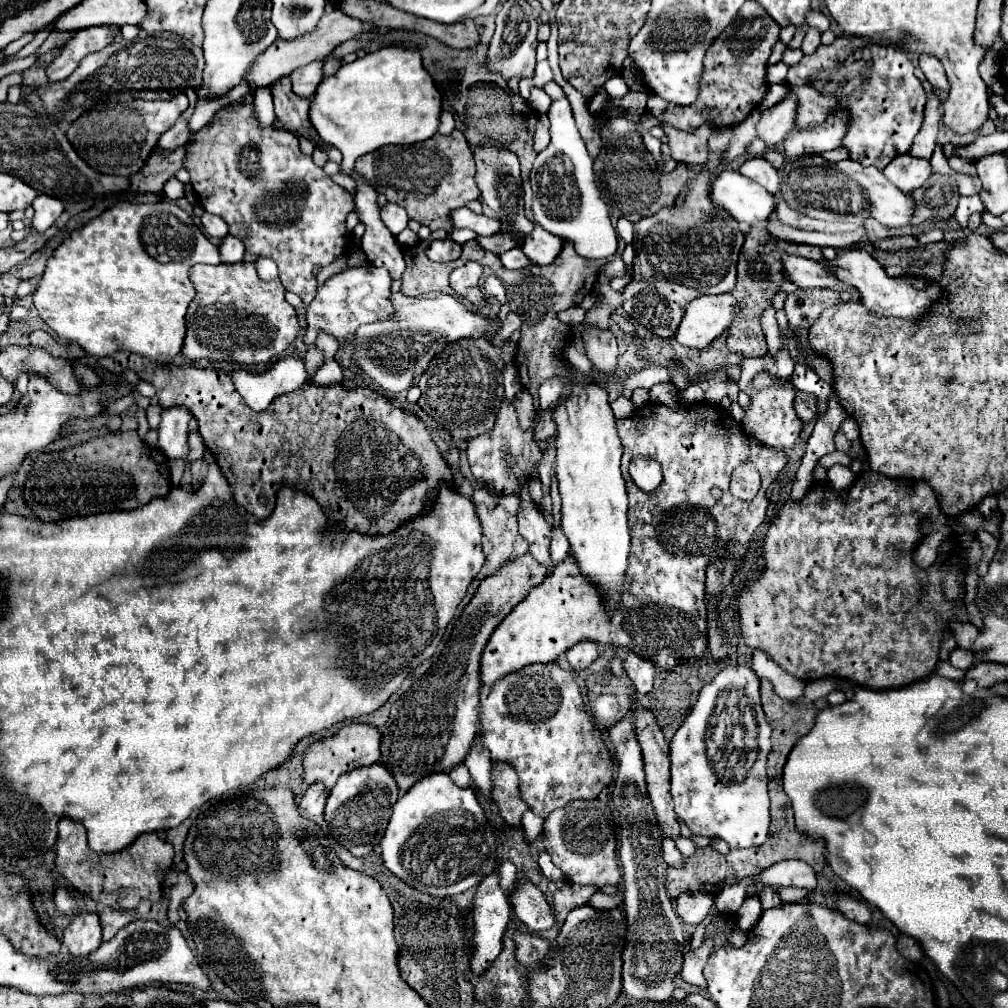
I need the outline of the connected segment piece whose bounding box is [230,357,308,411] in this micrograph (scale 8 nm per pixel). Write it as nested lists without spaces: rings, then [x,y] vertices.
[[[282,357],[272,369],[262,375],[234,369],[230,377],[236,385],[236,391],[242,393],[244,401],[254,411],[264,411],[272,399],[296,391],[308,379],[304,363],[298,357]]]

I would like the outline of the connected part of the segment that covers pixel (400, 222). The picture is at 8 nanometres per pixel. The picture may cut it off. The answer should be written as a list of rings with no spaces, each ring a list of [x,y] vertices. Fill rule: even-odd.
[[[386,203],[380,209],[380,217],[384,221],[384,225],[390,229],[392,235],[398,235],[400,231],[404,231],[408,227],[408,215],[404,211],[404,207],[396,205],[396,203]]]

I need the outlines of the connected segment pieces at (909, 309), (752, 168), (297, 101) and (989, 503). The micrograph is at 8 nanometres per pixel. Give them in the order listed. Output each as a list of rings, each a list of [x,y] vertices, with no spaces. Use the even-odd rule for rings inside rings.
[[[862,247],[844,249],[830,263],[836,265],[836,277],[840,277],[840,281],[844,281],[846,285],[856,287],[860,291],[860,301],[870,311],[874,311],[878,317],[908,317],[908,319],[914,319],[914,317],[924,315],[928,311],[928,307],[940,299],[940,289],[938,287],[926,287],[924,291],[918,291],[910,285],[908,279],[888,277],[884,267]]]
[[[750,157],[750,159],[746,159],[738,167],[738,171],[744,177],[750,177],[756,183],[764,185],[772,195],[776,195],[780,191],[780,173],[764,157]]]
[[[290,77],[280,79],[274,87],[274,105],[276,105],[276,119],[282,123],[282,127],[290,133],[294,133],[296,137],[306,137],[310,139],[318,149],[320,149],[320,141],[316,141],[310,133],[310,129],[306,125],[310,125],[308,121],[308,107],[310,103],[306,103],[302,97],[296,97],[296,93],[290,87]]]
[[[984,497],[984,501],[978,505],[978,509],[984,517],[992,517],[998,511],[998,499],[996,497]]]

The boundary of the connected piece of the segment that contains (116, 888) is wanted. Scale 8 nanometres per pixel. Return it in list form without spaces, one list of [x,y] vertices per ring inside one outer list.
[[[62,819],[58,823],[58,841],[56,841],[56,867],[58,871],[80,891],[90,895],[96,903],[120,907],[120,909],[136,909],[140,899],[150,899],[152,903],[162,901],[164,873],[172,867],[174,847],[164,841],[158,833],[140,835],[130,847],[120,853],[100,855],[88,849],[86,845],[86,829],[72,821]]]

